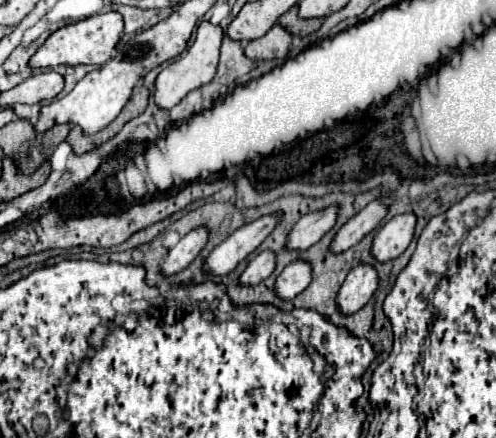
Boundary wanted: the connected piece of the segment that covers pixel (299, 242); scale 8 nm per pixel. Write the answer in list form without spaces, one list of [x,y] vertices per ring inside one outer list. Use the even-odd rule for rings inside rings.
[[[329,206],[325,210],[305,214],[291,230],[287,238],[287,246],[291,250],[307,250],[335,226],[337,214],[339,214],[339,206]]]

